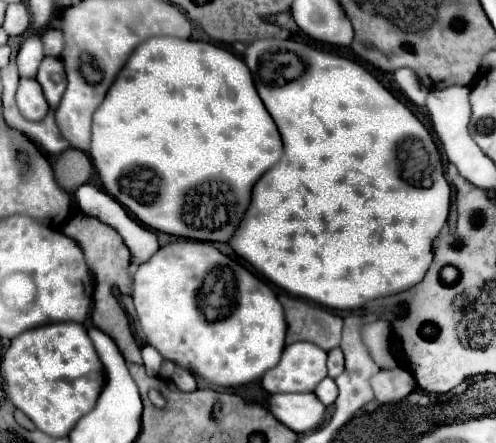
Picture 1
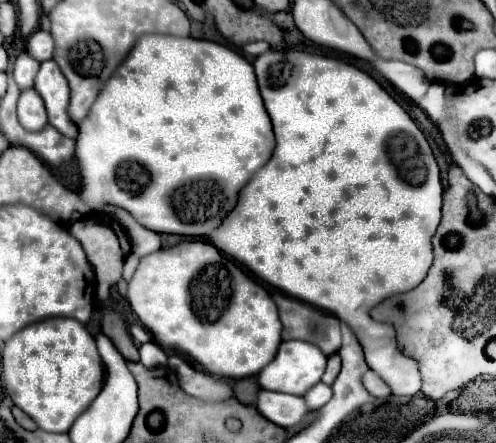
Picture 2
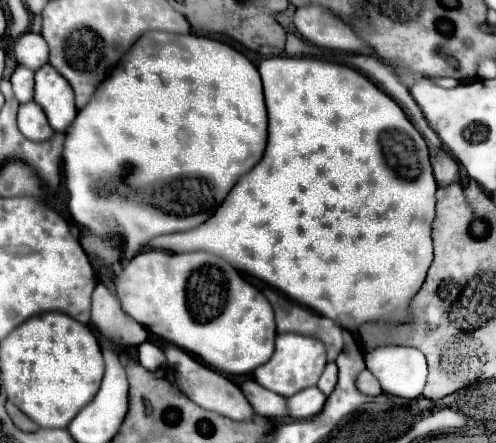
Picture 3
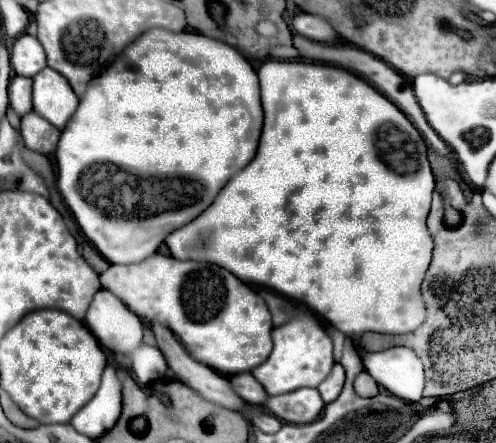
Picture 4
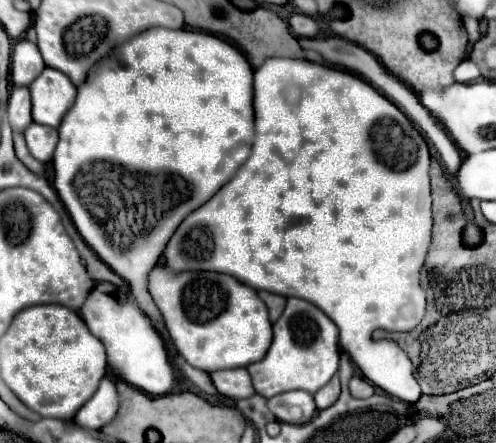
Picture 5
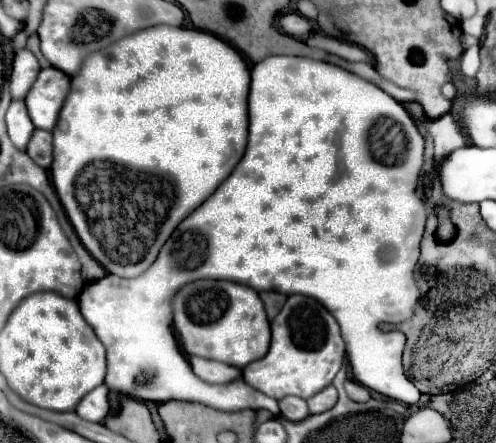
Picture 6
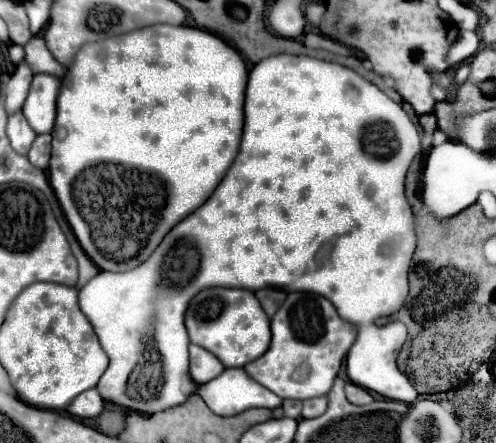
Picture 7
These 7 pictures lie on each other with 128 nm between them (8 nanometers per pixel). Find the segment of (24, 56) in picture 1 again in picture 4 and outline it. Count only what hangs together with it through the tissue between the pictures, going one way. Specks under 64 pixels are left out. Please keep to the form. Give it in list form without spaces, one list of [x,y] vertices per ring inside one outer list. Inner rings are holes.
[[[14,76],[8,86],[10,104],[18,116],[24,116],[32,110],[32,78],[28,76]]]

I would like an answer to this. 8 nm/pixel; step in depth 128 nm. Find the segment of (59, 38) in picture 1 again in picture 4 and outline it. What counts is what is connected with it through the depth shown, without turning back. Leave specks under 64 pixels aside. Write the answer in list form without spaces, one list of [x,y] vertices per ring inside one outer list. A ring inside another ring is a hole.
[[[22,34],[16,38],[10,56],[12,68],[20,76],[36,76],[42,68],[46,68],[46,52],[40,46],[40,40],[30,34]]]

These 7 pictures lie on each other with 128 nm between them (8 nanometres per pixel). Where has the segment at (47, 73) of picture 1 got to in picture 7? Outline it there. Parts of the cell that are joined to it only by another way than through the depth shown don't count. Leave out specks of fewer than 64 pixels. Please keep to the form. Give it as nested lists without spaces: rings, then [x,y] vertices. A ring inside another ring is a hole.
[[[36,74],[30,86],[30,94],[22,106],[28,124],[36,134],[48,134],[54,128],[56,98],[60,94],[60,78],[52,74]]]

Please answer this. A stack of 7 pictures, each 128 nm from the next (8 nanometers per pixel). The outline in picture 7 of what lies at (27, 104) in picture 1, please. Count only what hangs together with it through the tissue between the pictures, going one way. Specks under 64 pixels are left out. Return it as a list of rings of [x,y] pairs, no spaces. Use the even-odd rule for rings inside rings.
[[[50,134],[36,136],[36,140],[34,140],[34,144],[32,144],[30,152],[28,152],[28,160],[36,168],[42,168],[42,170],[48,168],[48,162],[50,162],[50,140],[52,140]]]

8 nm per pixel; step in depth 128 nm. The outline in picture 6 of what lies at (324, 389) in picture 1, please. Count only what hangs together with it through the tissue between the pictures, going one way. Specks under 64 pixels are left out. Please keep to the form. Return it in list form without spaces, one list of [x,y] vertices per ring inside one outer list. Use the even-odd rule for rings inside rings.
[[[284,396],[278,402],[278,406],[280,406],[280,416],[286,418],[286,420],[290,420],[290,422],[300,422],[300,420],[304,420],[304,418],[310,416],[306,400],[302,400],[298,396]]]

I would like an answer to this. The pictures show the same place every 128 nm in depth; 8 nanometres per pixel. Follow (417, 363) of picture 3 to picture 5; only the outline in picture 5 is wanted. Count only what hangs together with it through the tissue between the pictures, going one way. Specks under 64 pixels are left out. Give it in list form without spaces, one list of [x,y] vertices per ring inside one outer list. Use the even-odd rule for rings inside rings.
[[[268,58],[256,72],[254,72],[254,112],[256,112],[256,136],[252,144],[252,154],[246,164],[236,172],[236,176],[224,184],[212,200],[200,206],[192,216],[188,216],[174,236],[170,238],[164,256],[166,264],[174,272],[182,270],[214,270],[214,272],[228,272],[236,276],[242,284],[252,286],[254,290],[268,290],[280,296],[296,296],[316,304],[340,330],[340,346],[352,356],[354,364],[362,370],[364,378],[372,384],[380,386],[386,394],[400,398],[404,402],[418,402],[420,398],[420,384],[414,378],[414,364],[408,354],[400,346],[392,346],[388,340],[372,342],[368,346],[368,338],[374,330],[382,328],[388,332],[410,332],[414,330],[426,310],[426,294],[420,286],[420,270],[424,266],[428,248],[430,248],[430,234],[432,234],[432,214],[430,214],[430,154],[424,138],[412,126],[412,122],[380,92],[376,92],[368,82],[360,80],[350,72],[342,72],[336,68],[328,68],[308,60],[292,60],[292,58]]]

